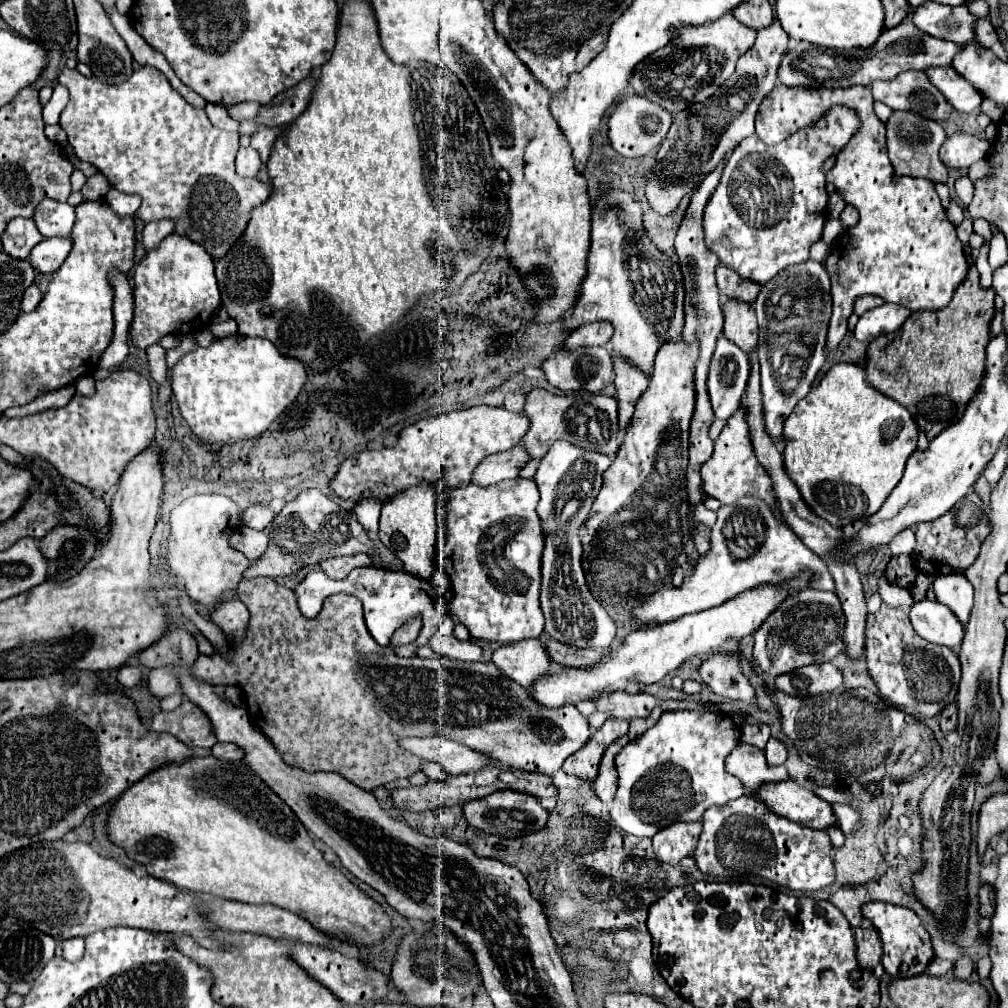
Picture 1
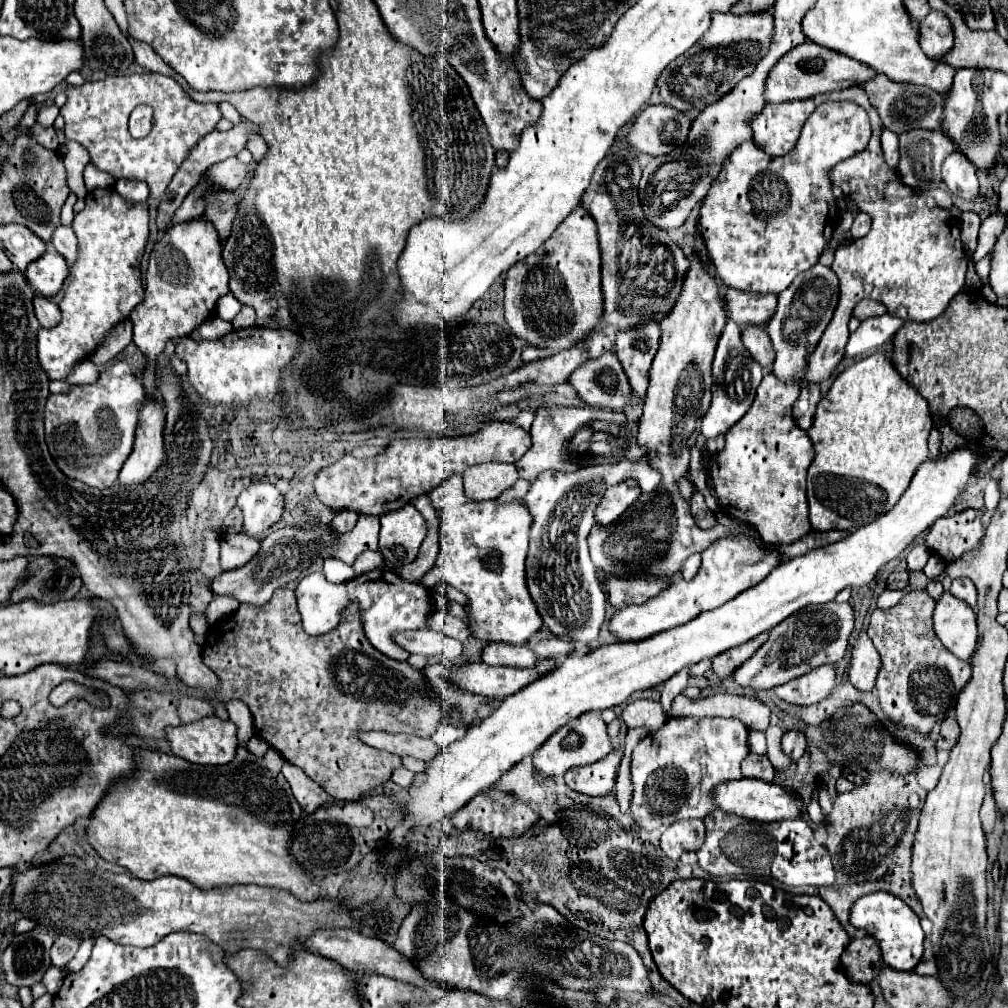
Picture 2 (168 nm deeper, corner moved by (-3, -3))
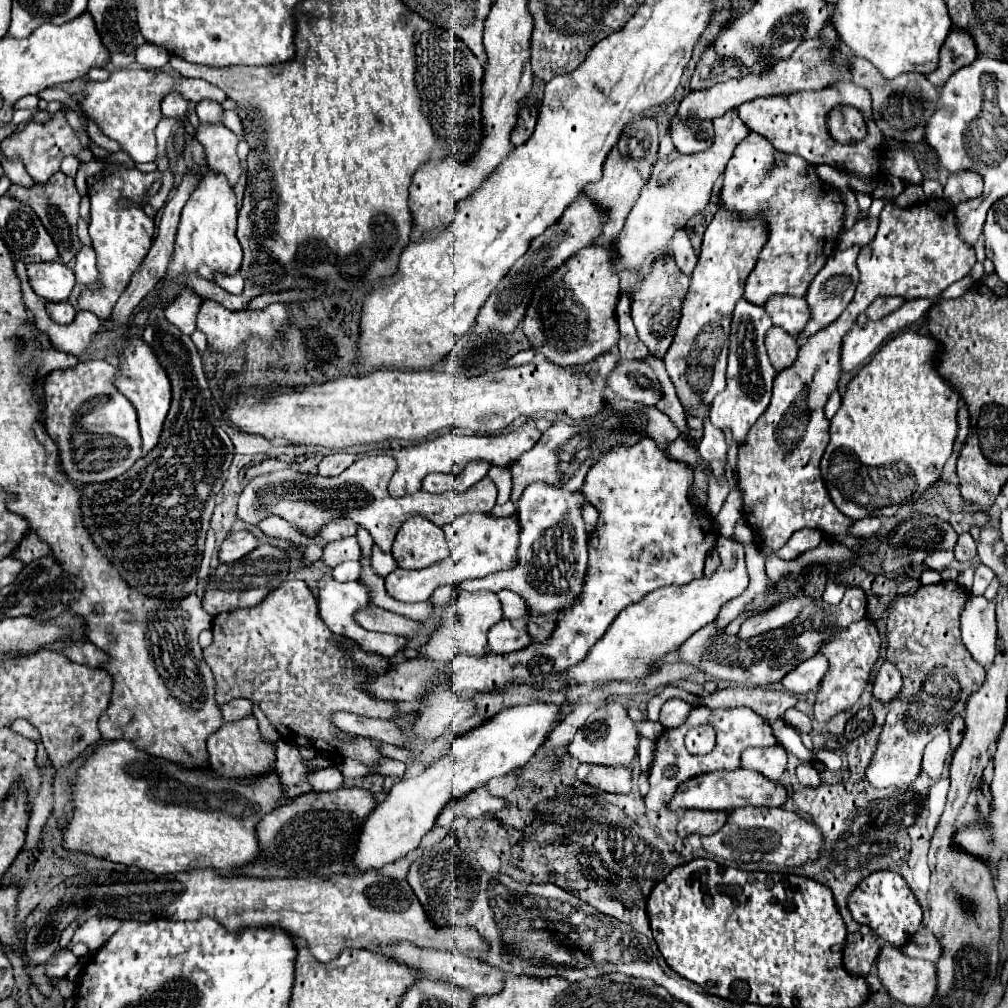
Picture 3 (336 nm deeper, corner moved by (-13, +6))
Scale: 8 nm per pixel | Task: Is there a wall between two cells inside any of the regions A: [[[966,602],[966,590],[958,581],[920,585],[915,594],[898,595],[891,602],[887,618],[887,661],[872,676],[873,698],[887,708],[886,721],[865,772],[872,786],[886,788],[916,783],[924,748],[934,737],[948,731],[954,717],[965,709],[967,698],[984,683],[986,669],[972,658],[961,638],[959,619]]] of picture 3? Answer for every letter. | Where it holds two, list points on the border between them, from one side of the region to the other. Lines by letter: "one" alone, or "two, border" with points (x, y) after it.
A: two, border (886, 662), (890, 662), (895, 667), (902, 681), (899, 692), (887, 706)

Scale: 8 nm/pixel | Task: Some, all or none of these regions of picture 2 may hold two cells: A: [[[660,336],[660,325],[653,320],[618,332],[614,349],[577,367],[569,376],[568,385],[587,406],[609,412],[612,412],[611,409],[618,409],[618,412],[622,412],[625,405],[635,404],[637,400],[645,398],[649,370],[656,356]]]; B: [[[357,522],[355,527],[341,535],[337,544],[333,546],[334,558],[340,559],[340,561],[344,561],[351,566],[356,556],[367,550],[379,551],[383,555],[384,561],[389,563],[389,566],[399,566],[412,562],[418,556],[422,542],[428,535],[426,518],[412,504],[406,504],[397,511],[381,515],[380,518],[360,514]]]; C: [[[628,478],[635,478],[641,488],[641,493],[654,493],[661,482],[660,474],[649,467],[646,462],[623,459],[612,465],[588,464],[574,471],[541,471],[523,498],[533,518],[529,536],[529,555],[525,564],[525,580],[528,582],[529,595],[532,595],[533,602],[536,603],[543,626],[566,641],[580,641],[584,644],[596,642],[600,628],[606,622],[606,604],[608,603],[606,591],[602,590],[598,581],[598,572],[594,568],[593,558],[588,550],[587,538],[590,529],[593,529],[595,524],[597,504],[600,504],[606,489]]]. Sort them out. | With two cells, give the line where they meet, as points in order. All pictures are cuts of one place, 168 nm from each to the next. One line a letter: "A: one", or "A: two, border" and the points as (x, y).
A: two, border (614, 349), (626, 375), (631, 393), (637, 399)
B: two, border (380, 518), (378, 533), (379, 550)
C: one

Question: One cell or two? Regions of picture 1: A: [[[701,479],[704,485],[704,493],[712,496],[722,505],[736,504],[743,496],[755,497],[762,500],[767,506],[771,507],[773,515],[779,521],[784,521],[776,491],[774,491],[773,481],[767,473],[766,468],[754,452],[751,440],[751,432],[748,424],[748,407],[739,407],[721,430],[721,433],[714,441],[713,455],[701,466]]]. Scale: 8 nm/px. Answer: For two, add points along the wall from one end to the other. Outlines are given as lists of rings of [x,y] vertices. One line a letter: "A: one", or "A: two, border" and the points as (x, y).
A: one

